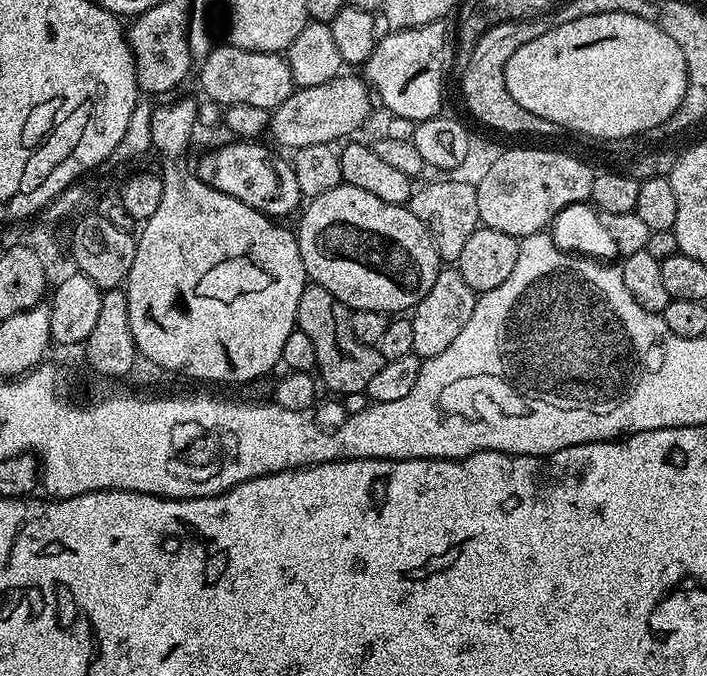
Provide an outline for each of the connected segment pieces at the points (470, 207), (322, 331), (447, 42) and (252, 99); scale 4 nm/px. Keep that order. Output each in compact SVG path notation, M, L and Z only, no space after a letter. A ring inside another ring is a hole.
M440 178L444 180L432 180L415 189L412 199L408 201L407 208L426 226L434 246L438 250L441 261L445 265L455 265L457 258L462 254L470 234L481 227L478 214L478 194L476 184L468 180L448 180L452 178Z
M311 282L305 284L302 298L298 298L296 326L298 331L310 337L310 342L314 345L315 371L318 373L319 383L323 387L325 384L330 391L337 392L341 397L365 391L370 378L374 378L374 374L382 370L385 362L376 347L358 342L358 338L352 333L349 315L349 309L335 300L330 290Z
M447 19L435 20L417 28L401 28L381 35L376 42L376 49L362 65L362 76L370 85L375 99L385 108L385 113L414 121L429 120L441 115L444 104L444 71L448 68L448 60L454 56L454 28Z
M227 42L217 43L208 52L208 57L199 61L200 88L219 106L241 104L242 106L262 106L273 109L294 91L292 71L287 59L278 52L255 52L242 50Z

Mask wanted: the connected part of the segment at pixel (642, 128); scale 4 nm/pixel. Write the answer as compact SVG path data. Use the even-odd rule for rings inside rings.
M607 15L578 18L526 42L526 46L518 46L504 64L504 81L510 98L517 100L522 110L546 118L557 129L569 128L592 140L624 140L627 136L659 129L678 110L686 94L687 68L682 50L656 20L637 16L632 25L624 24L621 28L608 21ZM620 32L624 36L636 36L636 52L616 48L620 44Z

